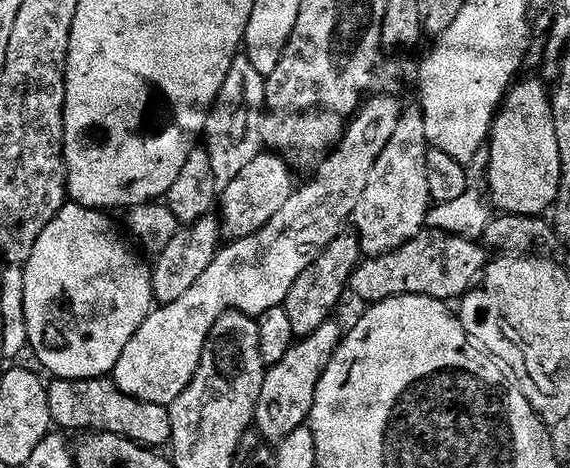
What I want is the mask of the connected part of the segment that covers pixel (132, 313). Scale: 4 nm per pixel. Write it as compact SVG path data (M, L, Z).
M65 203L54 215L54 219L38 235L38 243L34 243L34 251L30 251L30 259L22 267L24 274L24 319L26 321L26 331L28 332L28 343L31 352L36 352L36 357L40 360L41 370L49 369L53 378L61 381L89 381L95 377L104 379L111 374L112 368L122 359L122 351L126 351L126 343L134 339L138 327L152 314L154 308L154 298L152 296L152 270L146 264L143 265L134 254L128 250L126 242L120 238L118 230L112 226L112 221L107 212L98 209L88 209L84 205L75 203Z

